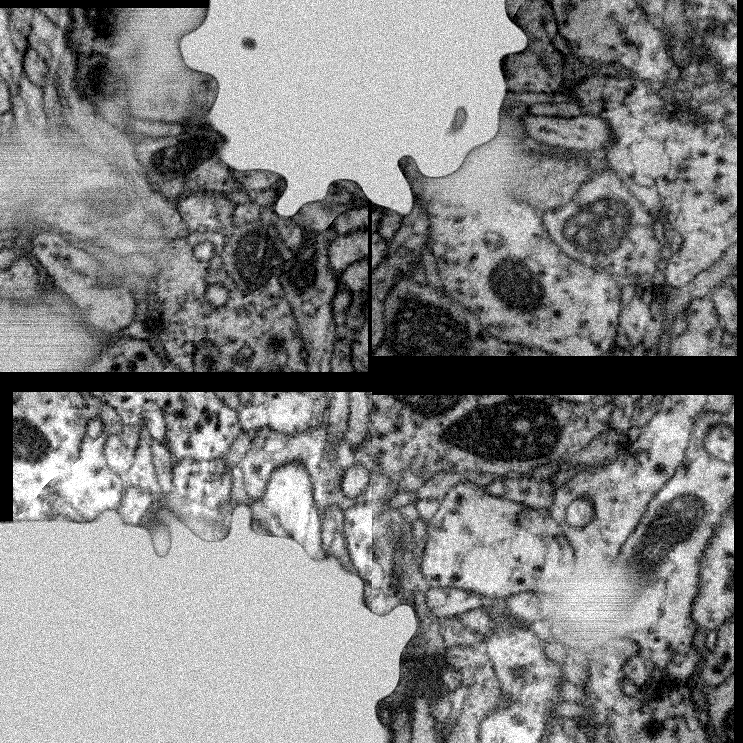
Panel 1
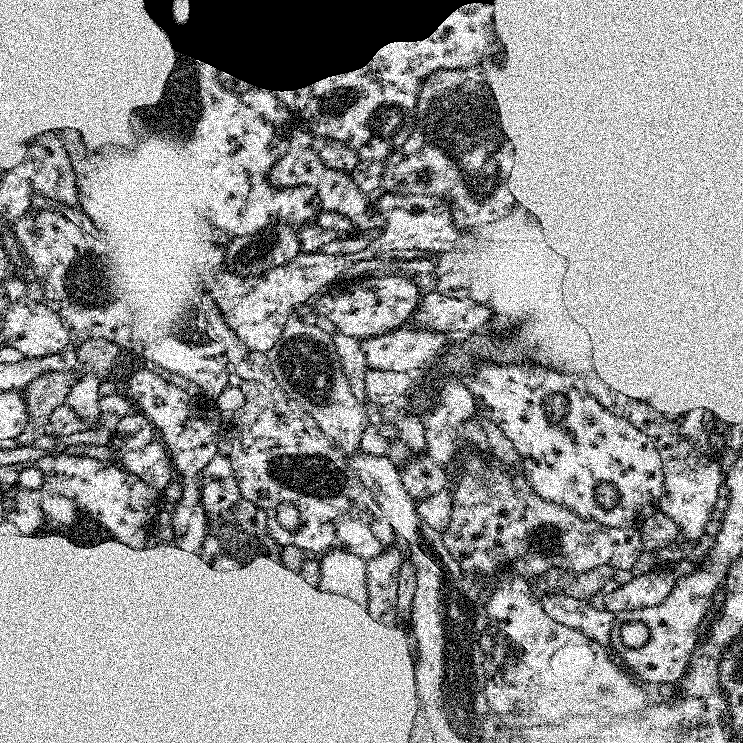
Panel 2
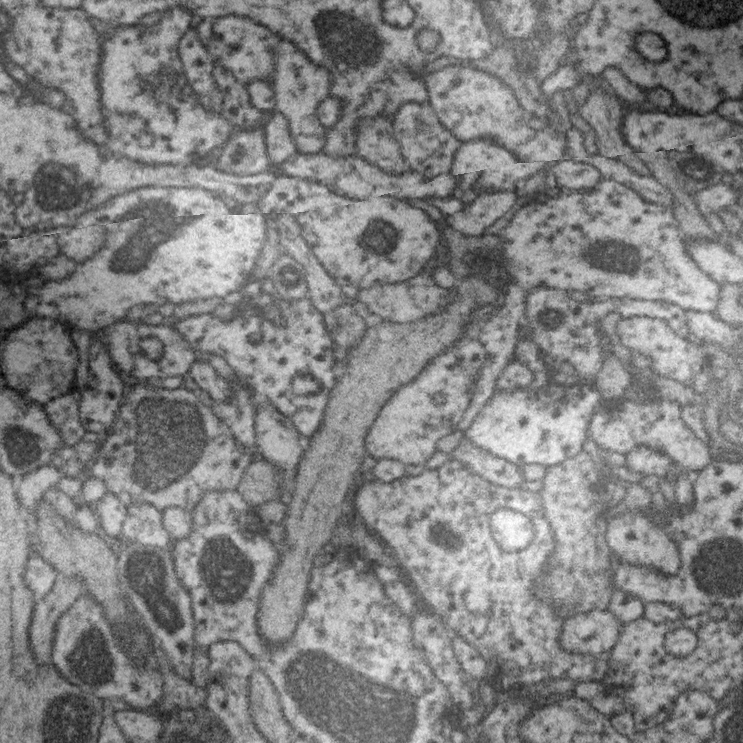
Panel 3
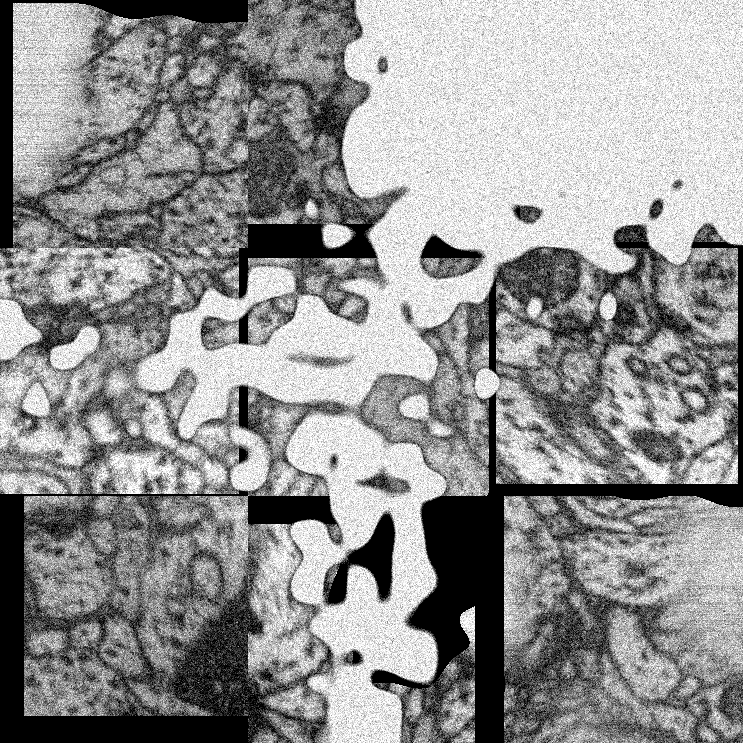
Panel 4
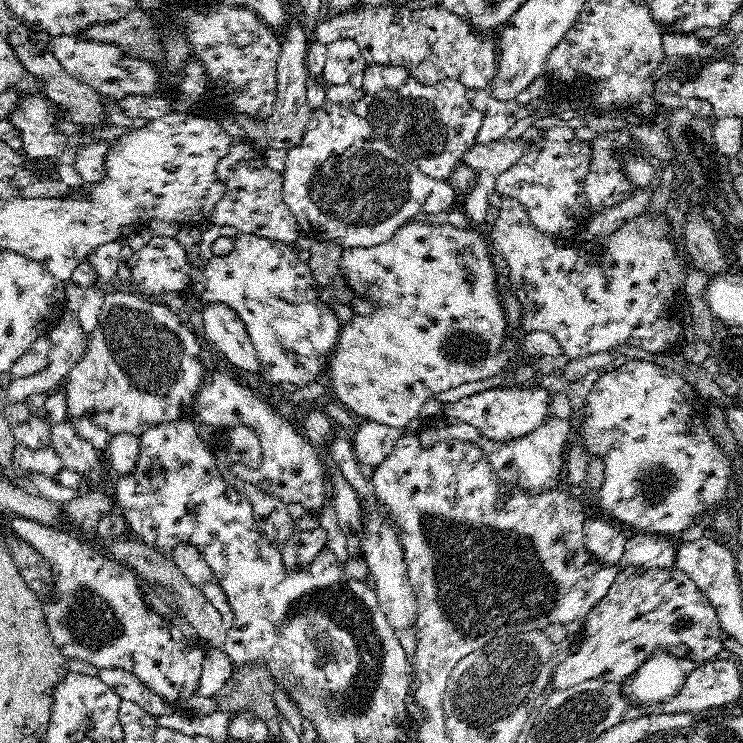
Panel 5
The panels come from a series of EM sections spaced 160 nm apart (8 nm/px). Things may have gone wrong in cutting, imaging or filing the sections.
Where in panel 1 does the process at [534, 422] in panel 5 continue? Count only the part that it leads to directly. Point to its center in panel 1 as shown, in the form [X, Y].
[494, 256]

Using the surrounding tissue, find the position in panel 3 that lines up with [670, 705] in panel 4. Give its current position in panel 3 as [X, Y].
[505, 175]

